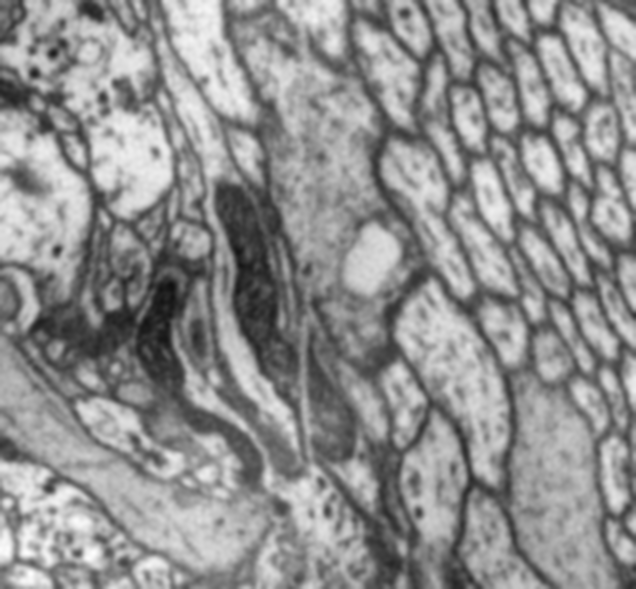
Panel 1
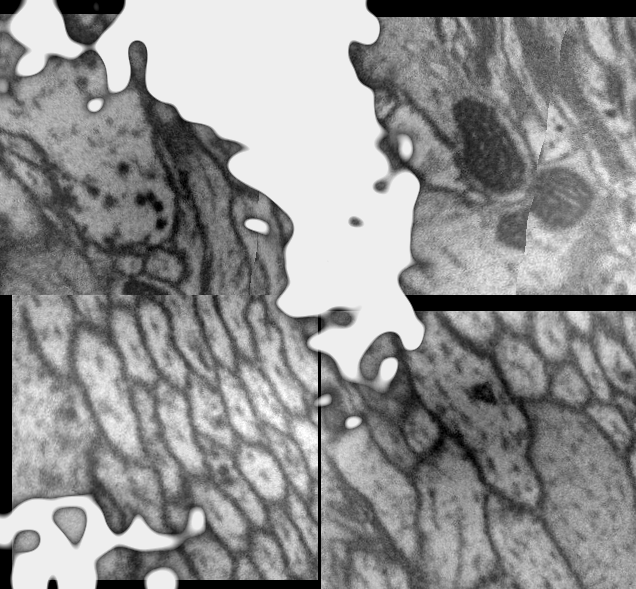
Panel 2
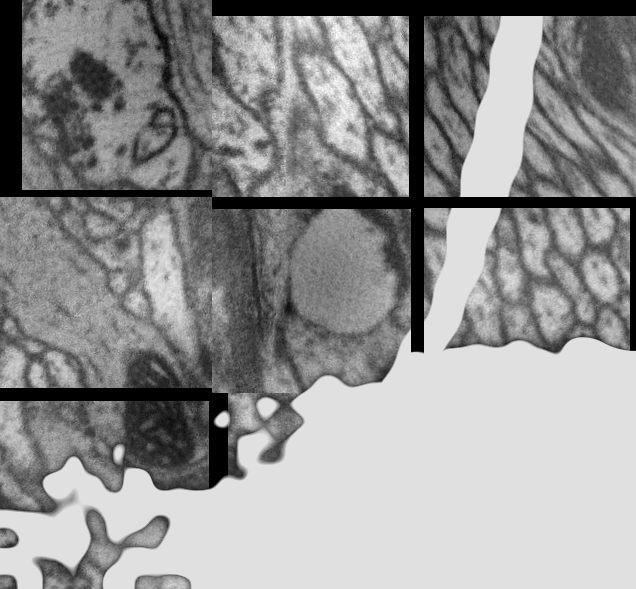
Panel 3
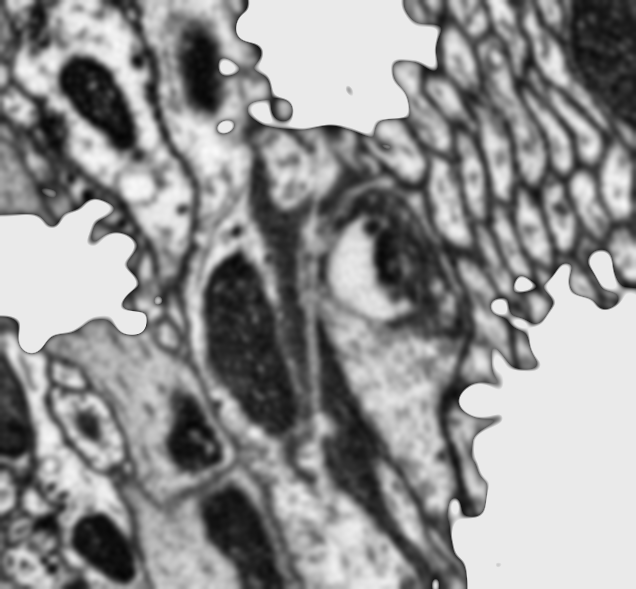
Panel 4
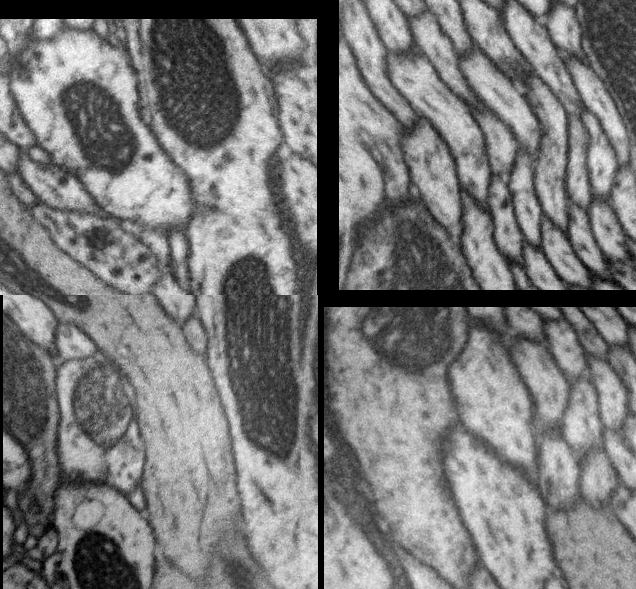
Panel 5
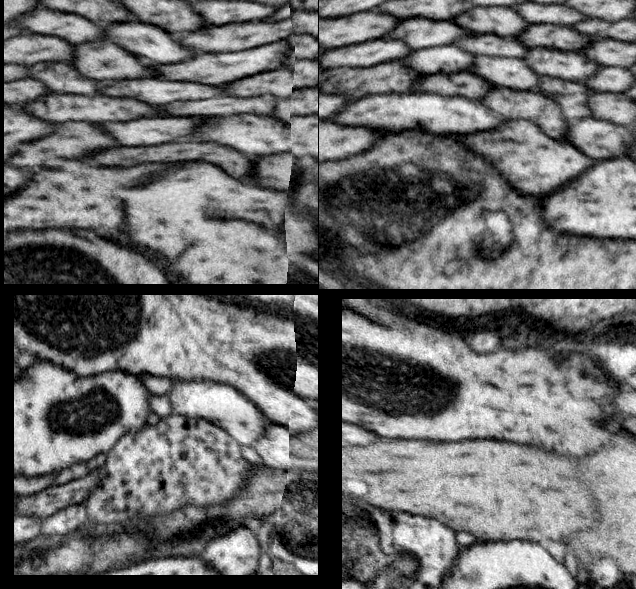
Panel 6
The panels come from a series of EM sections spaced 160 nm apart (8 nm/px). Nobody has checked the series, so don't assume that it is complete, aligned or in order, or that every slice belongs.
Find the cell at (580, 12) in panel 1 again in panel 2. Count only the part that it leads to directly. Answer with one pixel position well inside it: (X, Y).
(269, 341)

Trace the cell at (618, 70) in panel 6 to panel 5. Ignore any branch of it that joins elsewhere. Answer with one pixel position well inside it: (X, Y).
(630, 470)

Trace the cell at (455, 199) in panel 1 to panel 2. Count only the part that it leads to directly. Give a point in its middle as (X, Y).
(217, 566)

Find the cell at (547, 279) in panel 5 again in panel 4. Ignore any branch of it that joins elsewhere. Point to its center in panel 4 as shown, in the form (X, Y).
(520, 264)

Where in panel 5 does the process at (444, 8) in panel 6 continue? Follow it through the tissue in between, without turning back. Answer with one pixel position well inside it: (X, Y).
(580, 232)

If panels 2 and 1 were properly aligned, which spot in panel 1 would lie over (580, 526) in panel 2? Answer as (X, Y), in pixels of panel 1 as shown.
(551, 546)

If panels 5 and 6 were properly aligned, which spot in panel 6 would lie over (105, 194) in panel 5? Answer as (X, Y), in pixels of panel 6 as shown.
(132, 431)

